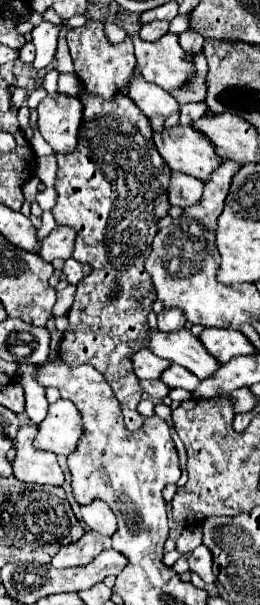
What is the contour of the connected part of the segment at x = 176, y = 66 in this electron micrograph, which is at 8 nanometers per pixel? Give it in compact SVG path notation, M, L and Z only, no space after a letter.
M165 34L157 42L145 42L135 36L133 46L139 72L147 82L171 92L191 78L193 64L185 60L177 34Z

